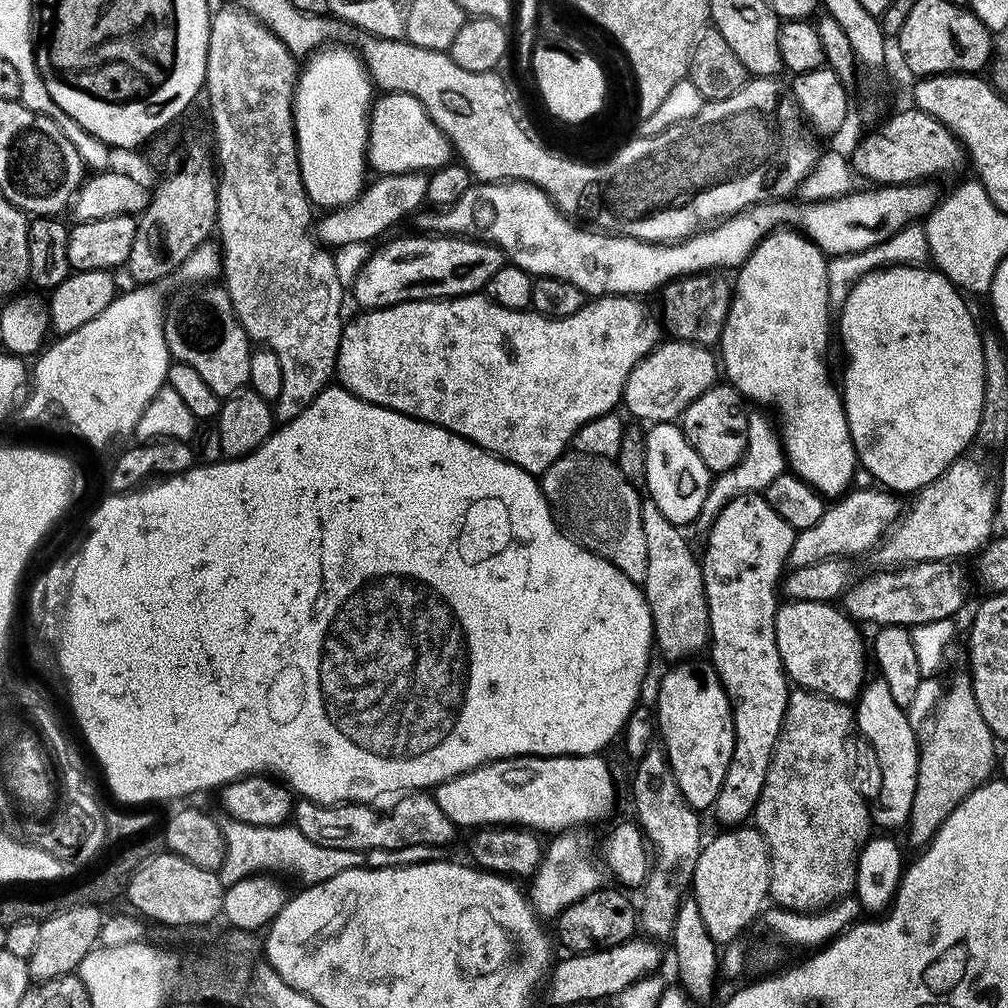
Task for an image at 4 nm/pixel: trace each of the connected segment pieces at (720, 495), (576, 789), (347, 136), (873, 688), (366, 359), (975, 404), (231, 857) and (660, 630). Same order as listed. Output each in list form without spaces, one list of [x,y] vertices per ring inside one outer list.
[[[760,410],[753,411],[748,418],[748,441],[742,458],[728,472],[721,472],[709,483],[706,502],[702,502],[702,510],[698,517],[698,524],[704,530],[711,528],[714,518],[735,496],[747,496],[749,494],[760,494],[774,478],[778,478],[786,471],[786,455],[782,443],[781,433],[777,425],[763,416],[765,413]]]
[[[603,755],[594,756],[511,756],[508,760],[492,760],[489,764],[483,764],[481,768],[475,768],[469,772],[464,772],[460,776],[455,776],[453,780],[448,780],[445,784],[438,784],[434,789],[434,795],[438,806],[442,806],[446,818],[450,818],[461,829],[475,829],[477,826],[519,826],[525,830],[536,832],[548,832],[547,834],[559,834],[569,830],[580,830],[584,824],[596,824],[599,820],[604,820],[616,808],[616,780],[612,777],[612,768],[604,761]]]
[[[325,46],[312,53],[303,61],[302,67],[298,72],[298,79],[296,82],[296,97],[292,99],[292,117],[294,118],[294,126],[296,127],[296,149],[298,150],[298,158],[300,159],[300,177],[304,183],[304,189],[308,195],[309,201],[317,209],[320,210],[335,210],[337,208],[344,208],[347,204],[353,204],[357,198],[360,197],[361,192],[366,187],[366,179],[364,175],[370,172],[370,165],[368,162],[368,118],[374,103],[374,85],[368,75],[368,69],[365,68],[363,59],[355,51],[352,52],[348,48],[332,48],[336,46]]]
[[[883,678],[875,679],[865,683],[854,704],[855,731],[861,732],[865,742],[876,751],[876,764],[880,767],[880,789],[876,792],[876,801],[873,799],[870,804],[870,820],[880,830],[903,829],[914,806],[921,741],[916,740],[917,729],[909,720],[906,709],[894,702],[891,686]]]
[[[487,295],[453,296],[443,300],[404,300],[389,308],[374,308],[361,311],[344,325],[344,333],[340,336],[340,349],[336,359],[336,375],[339,387],[345,388],[360,400],[376,404],[379,408],[389,408],[401,412],[415,420],[424,420],[427,424],[437,424],[480,448],[509,460],[514,466],[533,474],[542,474],[549,466],[569,451],[576,431],[586,422],[598,418],[602,414],[613,411],[621,403],[626,378],[630,378],[630,370],[638,366],[638,362],[646,354],[650,354],[657,344],[661,343],[662,328],[652,321],[652,316],[644,312],[639,299],[631,296],[606,296],[589,299],[578,310],[578,314],[570,314],[570,318],[553,320],[541,316],[535,310],[506,310],[506,306],[498,306]]]
[[[889,264],[882,268],[875,268],[872,272],[867,272],[861,280],[857,280],[853,284],[852,289],[848,291],[848,296],[844,299],[844,303],[839,305],[838,312],[840,312],[840,344],[844,347],[844,388],[842,384],[842,395],[844,398],[844,409],[846,410],[846,418],[848,419],[848,425],[850,426],[850,434],[852,435],[852,441],[856,447],[856,459],[862,465],[863,471],[872,475],[873,481],[879,482],[885,489],[891,490],[893,493],[901,494],[900,492],[908,492],[907,494],[915,494],[920,489],[931,484],[932,481],[937,480],[942,473],[955,462],[955,460],[961,459],[965,455],[964,447],[968,443],[973,443],[976,440],[976,431],[978,430],[978,422],[980,421],[980,415],[982,414],[982,398],[984,397],[984,355],[982,354],[982,346],[984,345],[982,339],[981,329],[976,329],[976,320],[972,317],[972,312],[968,309],[968,304],[964,300],[960,289],[954,287],[941,272],[936,271],[932,266],[917,266],[915,264]]]
[[[231,818],[221,819],[219,826],[225,838],[225,861],[218,875],[225,886],[241,882],[248,876],[280,874],[278,872],[289,872],[297,876],[301,880],[299,883],[304,886],[321,884],[342,870],[361,867],[366,860],[362,852],[318,846],[295,826],[254,826]]]
[[[650,499],[640,505],[642,534],[646,534],[646,578],[643,582],[644,597],[652,615],[654,644],[668,662],[684,662],[695,652],[710,644],[710,618],[708,599],[704,596],[704,579],[700,560],[692,553],[681,525],[670,522],[662,510]]]

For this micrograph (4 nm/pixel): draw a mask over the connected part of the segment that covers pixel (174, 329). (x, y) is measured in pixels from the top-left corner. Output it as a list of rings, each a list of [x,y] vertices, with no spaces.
[[[212,282],[207,286],[193,287],[191,291],[177,304],[167,305],[164,337],[168,343],[168,355],[175,363],[192,367],[216,396],[234,396],[248,384],[253,345],[242,322],[238,322],[227,288]]]

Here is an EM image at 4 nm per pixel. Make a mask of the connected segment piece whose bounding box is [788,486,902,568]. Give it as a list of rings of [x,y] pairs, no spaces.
[[[880,486],[856,488],[839,497],[833,506],[825,507],[822,518],[814,522],[814,526],[806,526],[806,530],[796,533],[794,546],[788,555],[788,564],[792,568],[814,566],[814,562],[835,560],[837,558],[853,558],[863,552],[871,553],[880,541],[888,535],[893,524],[902,515],[902,504],[891,491]]]

